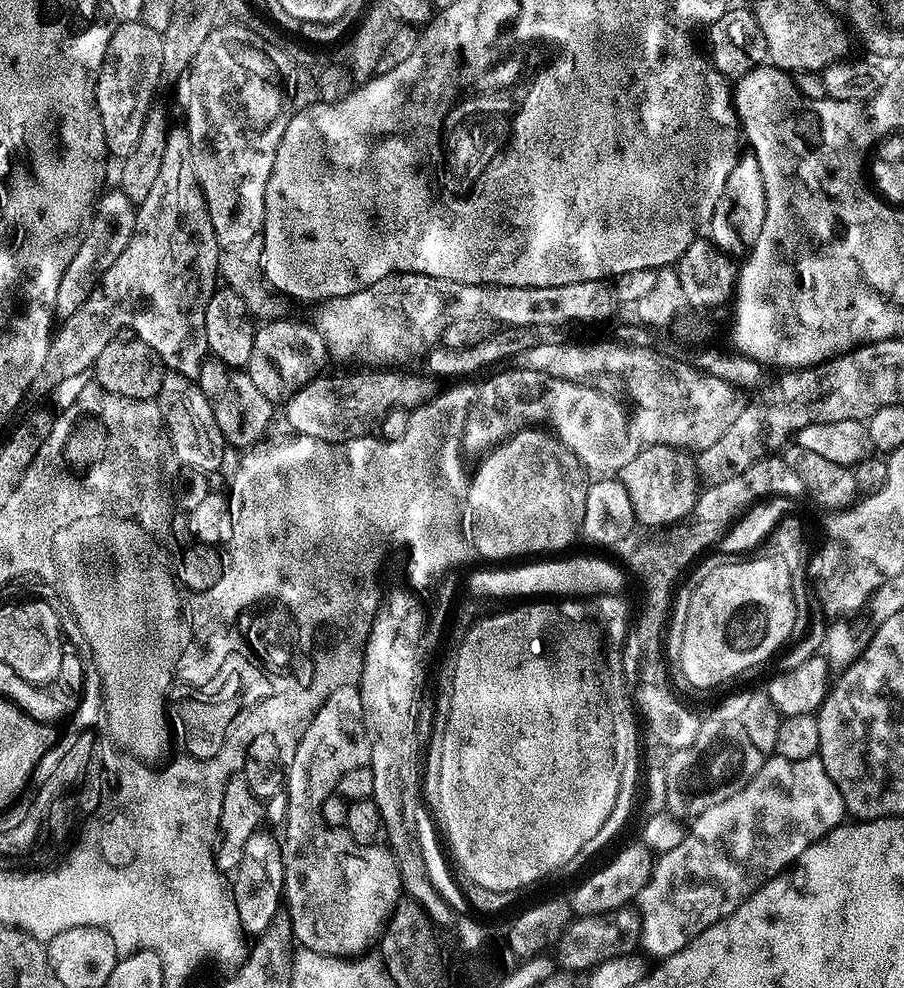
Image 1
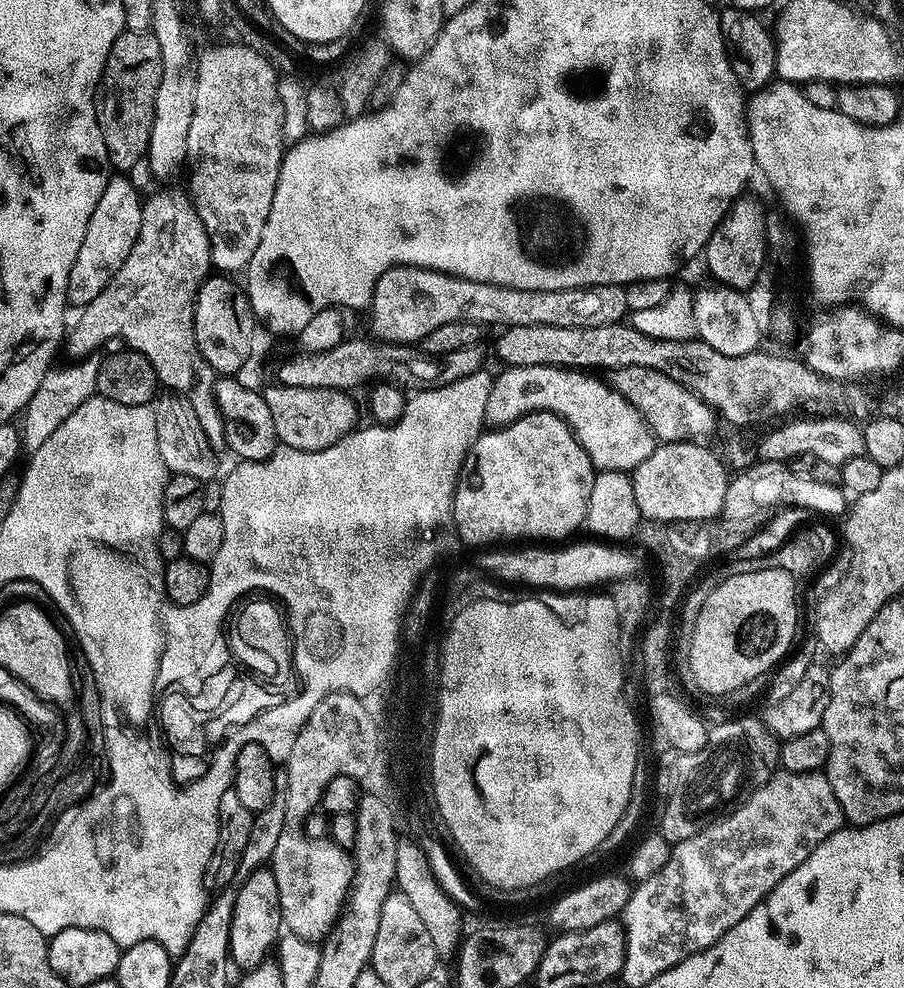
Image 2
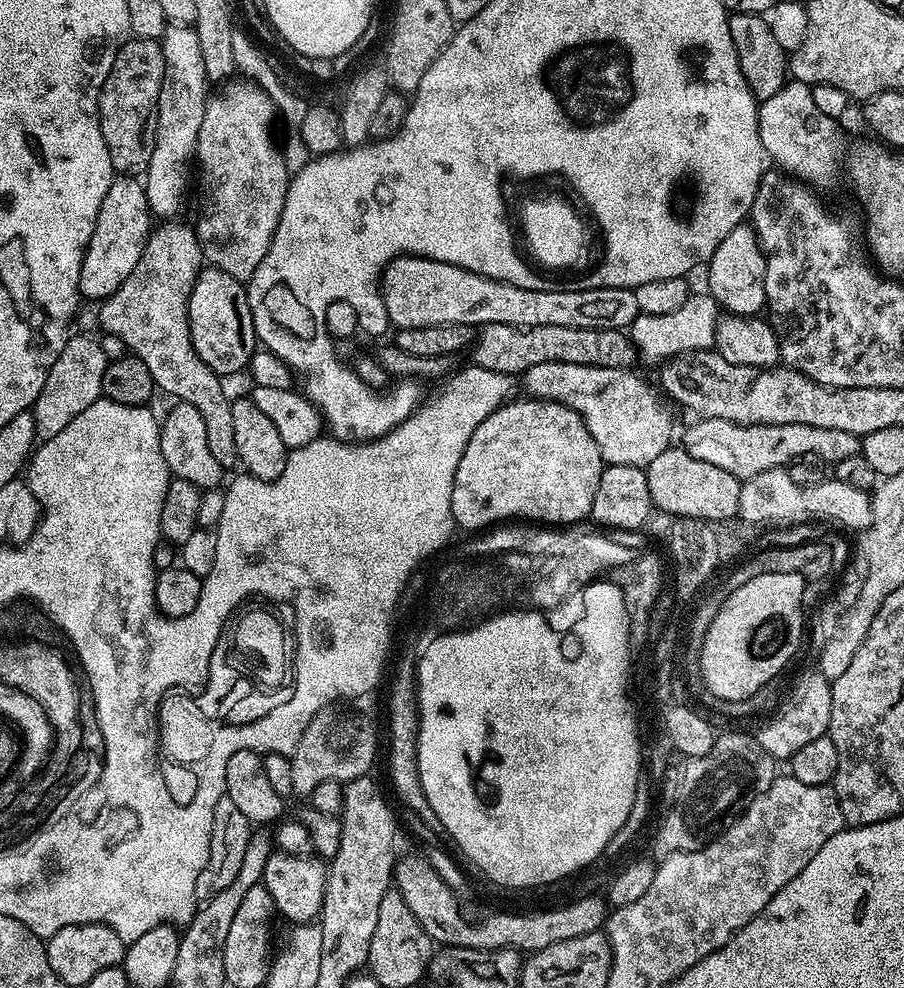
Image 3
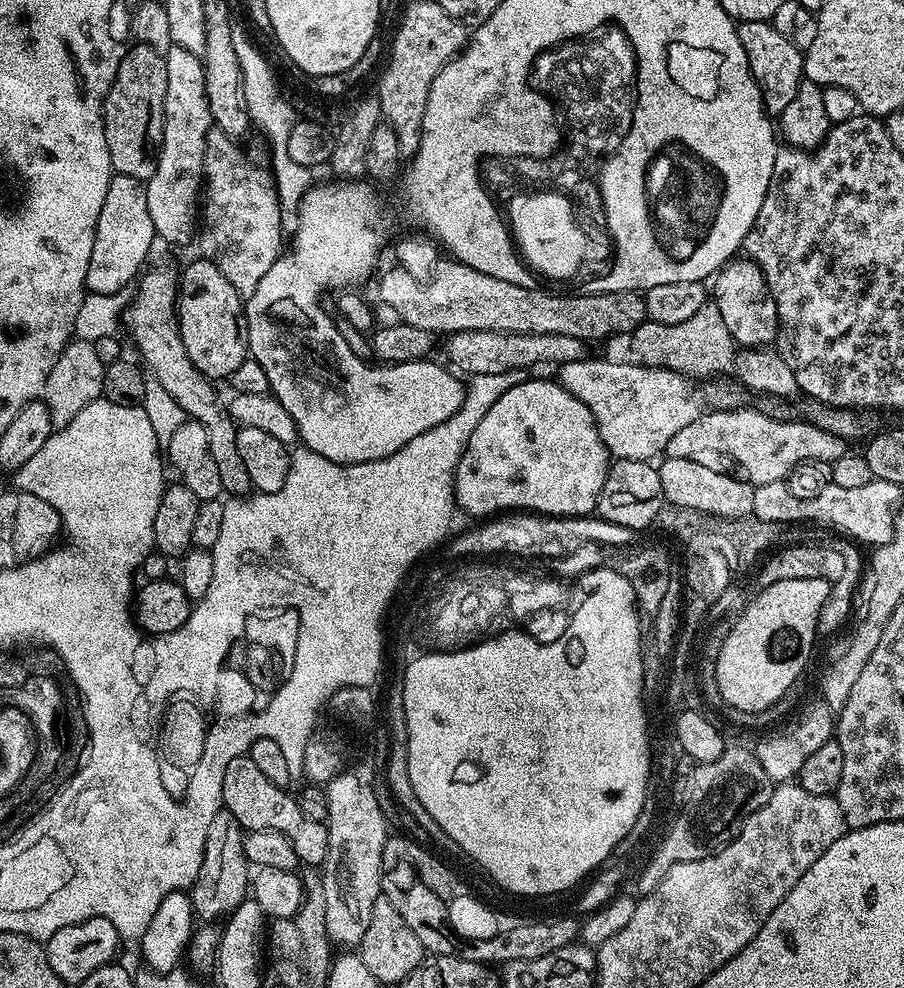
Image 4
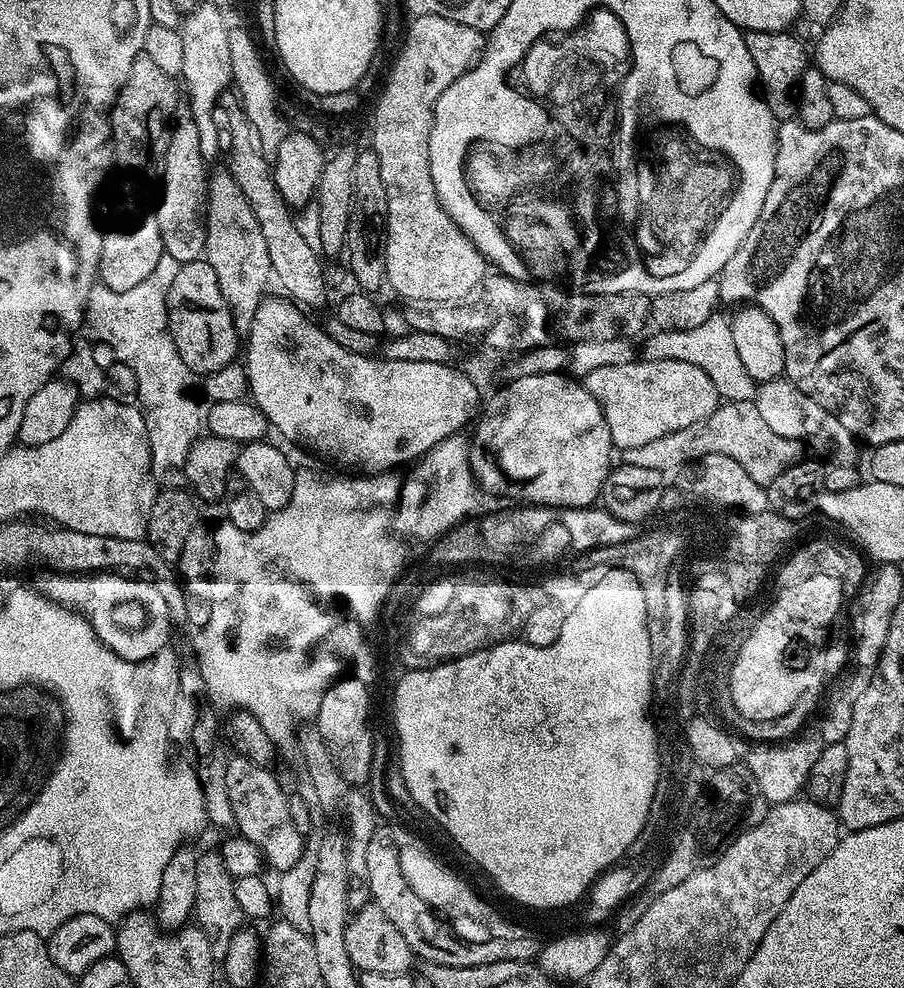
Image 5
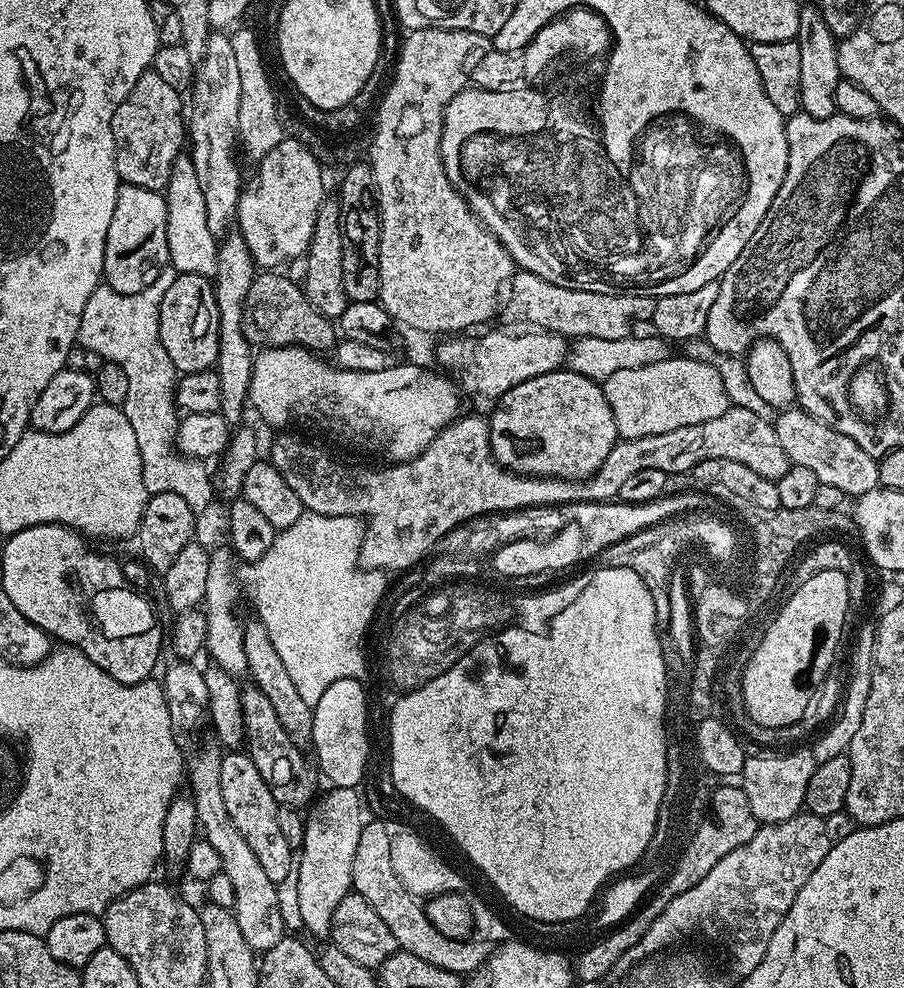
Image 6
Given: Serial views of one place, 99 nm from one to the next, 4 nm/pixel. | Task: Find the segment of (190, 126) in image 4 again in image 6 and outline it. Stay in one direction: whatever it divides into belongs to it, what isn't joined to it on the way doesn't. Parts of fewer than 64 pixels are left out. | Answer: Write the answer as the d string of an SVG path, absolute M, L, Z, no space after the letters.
M182 154L174 162L170 182L166 189L168 201L168 263L177 273L198 274L209 278L215 277L218 270L218 240L207 226L205 196L198 186L197 171L191 155Z

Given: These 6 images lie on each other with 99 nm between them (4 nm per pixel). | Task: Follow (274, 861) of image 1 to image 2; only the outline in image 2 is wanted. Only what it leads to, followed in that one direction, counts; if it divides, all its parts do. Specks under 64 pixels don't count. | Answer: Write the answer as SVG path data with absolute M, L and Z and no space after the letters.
M271 867L255 869L245 881L238 884L232 921L229 926L229 953L233 965L240 970L256 968L269 959L274 945L282 935L278 882L274 882Z

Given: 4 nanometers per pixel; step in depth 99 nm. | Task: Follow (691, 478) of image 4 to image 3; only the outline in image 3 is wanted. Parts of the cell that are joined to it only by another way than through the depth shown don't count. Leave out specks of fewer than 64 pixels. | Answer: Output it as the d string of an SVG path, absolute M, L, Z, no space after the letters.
M670 446L654 458L646 469L649 484L649 498L659 511L671 515L685 516L690 519L724 520L736 516L741 480L726 470L718 470L718 466L710 466L710 462L702 462L702 458L694 458L683 446Z

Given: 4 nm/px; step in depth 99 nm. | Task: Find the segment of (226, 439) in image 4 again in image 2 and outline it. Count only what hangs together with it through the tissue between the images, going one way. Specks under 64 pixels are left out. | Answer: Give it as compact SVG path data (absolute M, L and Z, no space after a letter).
M168 188L165 192L156 192L152 197L143 201L144 221L142 230L134 242L134 250L122 262L122 270L114 274L114 278L84 308L79 309L76 325L69 327L66 332L66 352L72 358L83 358L99 353L108 340L118 338L125 340L127 347L133 352L141 352L148 359L150 366L154 366L156 379L165 389L171 390L175 395L185 396L194 406L194 414L198 414L198 422L202 422L202 430L210 442L210 446L220 450L225 447L224 423L222 414L216 405L217 373L202 358L198 350L198 342L194 334L194 310L196 309L196 295L213 271L212 243L204 229L204 223L196 208L192 205L187 191L179 192L176 188Z

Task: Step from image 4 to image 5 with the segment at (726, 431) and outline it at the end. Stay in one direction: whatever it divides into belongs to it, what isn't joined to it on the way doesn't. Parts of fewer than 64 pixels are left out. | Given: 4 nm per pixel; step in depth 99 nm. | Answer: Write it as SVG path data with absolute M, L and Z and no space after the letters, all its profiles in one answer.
M734 402L721 403L714 414L707 416L702 422L694 422L694 426L686 426L683 430L674 430L674 434L666 434L666 438L658 438L658 442L646 442L646 446L634 446L623 453L625 464L644 466L647 469L670 473L671 468L683 469L694 460L710 454L726 454L754 478L754 482L772 486L782 473L801 459L802 445L798 440L784 438L774 434L762 414L758 414L755 403Z

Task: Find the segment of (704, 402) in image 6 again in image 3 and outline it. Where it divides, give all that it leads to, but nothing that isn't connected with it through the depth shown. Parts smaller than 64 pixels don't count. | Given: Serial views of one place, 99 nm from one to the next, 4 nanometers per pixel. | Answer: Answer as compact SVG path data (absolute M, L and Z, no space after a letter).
M542 362L522 373L522 381L529 397L553 400L578 413L586 430L590 430L590 438L594 438L605 465L617 464L644 470L673 443L672 416L667 406L656 397L657 389L652 389L634 373L627 368Z

